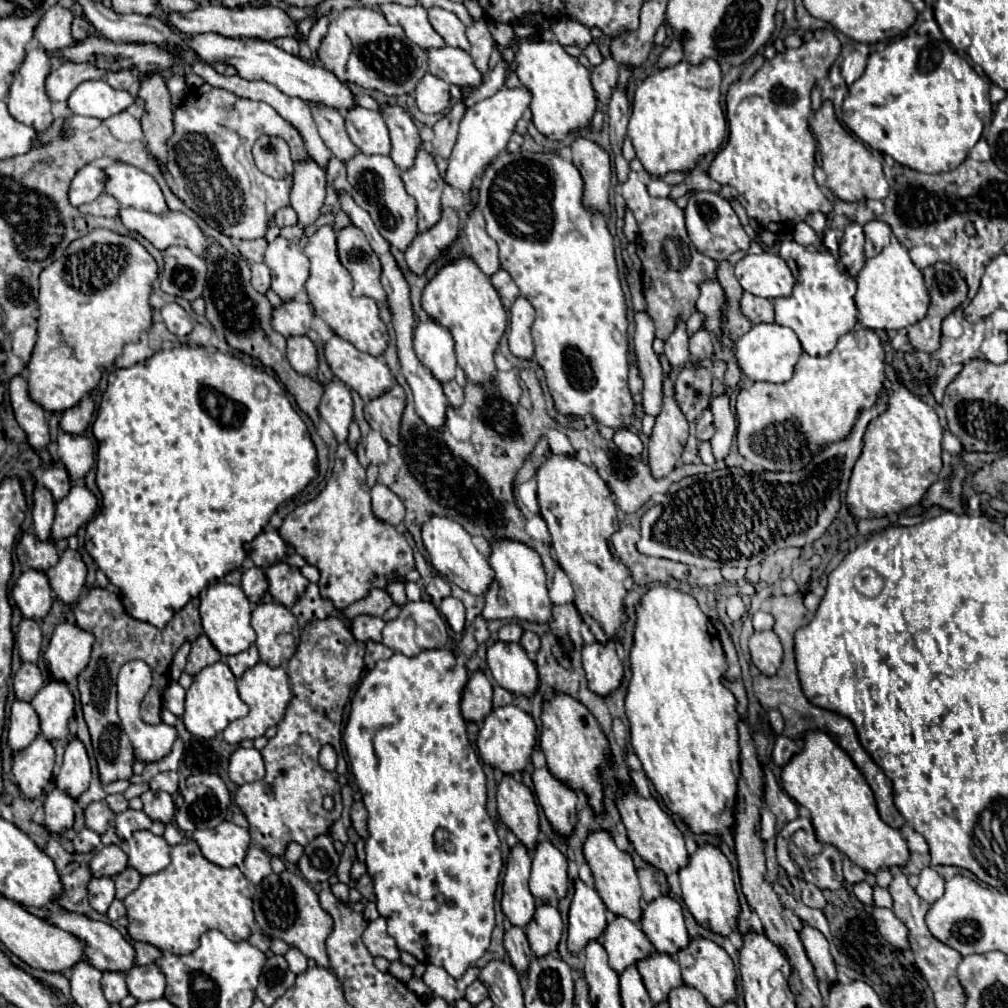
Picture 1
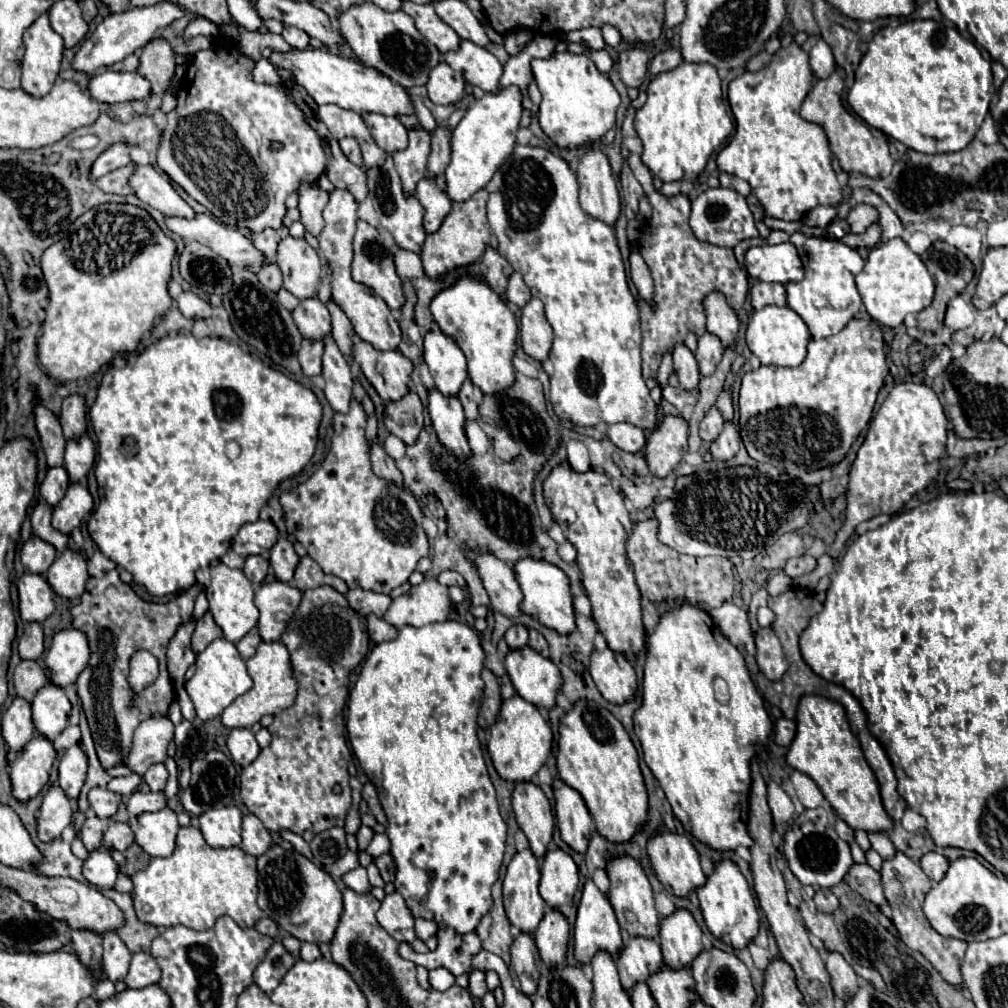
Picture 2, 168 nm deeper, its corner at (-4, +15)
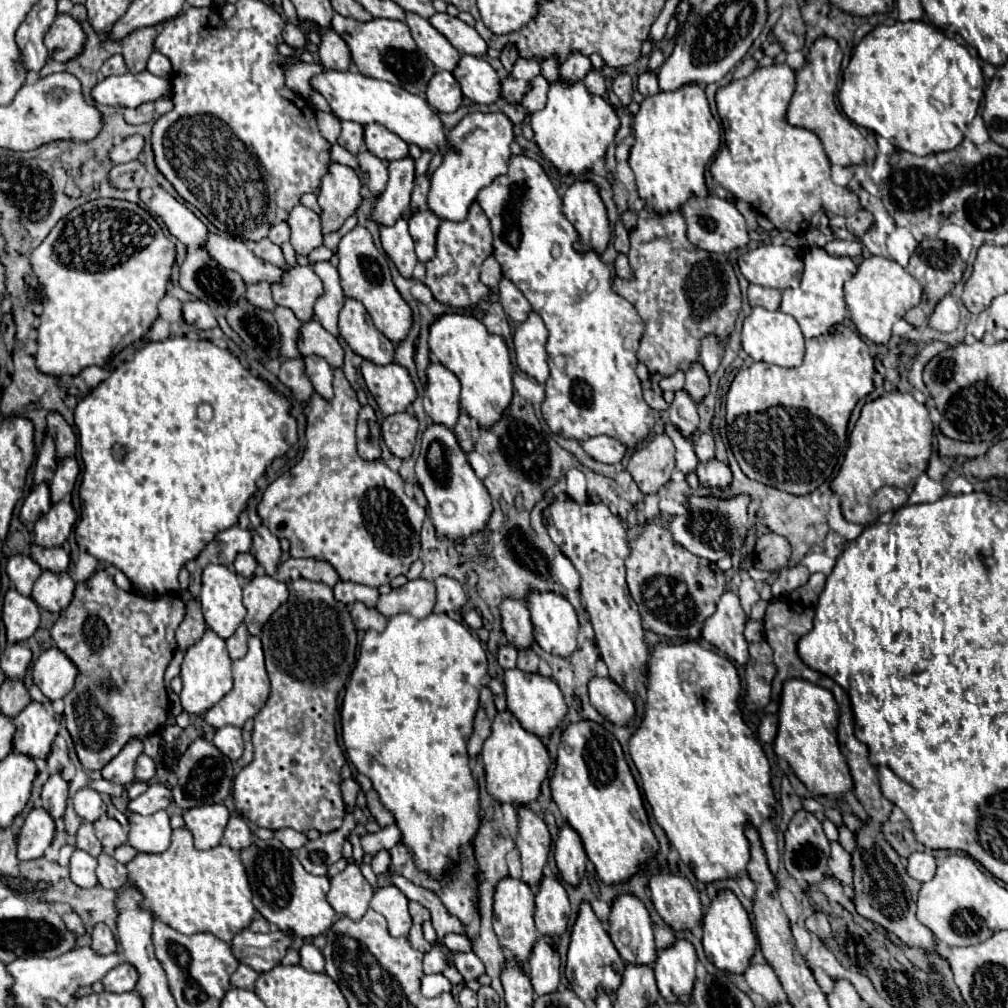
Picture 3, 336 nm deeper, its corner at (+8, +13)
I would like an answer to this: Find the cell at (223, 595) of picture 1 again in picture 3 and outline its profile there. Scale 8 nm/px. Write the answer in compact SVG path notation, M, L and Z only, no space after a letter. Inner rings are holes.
M210 563L204 567L200 603L206 625L222 639L234 635L246 617L238 575L224 565Z

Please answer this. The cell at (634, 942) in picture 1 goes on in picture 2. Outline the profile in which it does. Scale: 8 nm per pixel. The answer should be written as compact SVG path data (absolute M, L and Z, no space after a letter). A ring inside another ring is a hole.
M634 937L624 945L622 953L616 957L616 967L626 993L632 993L634 985L646 981L648 973L656 973L660 965L664 965L664 961L660 945L654 939Z

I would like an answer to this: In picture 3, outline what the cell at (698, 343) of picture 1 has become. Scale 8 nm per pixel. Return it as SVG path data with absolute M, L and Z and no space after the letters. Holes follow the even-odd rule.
M696 361L690 365L690 369L686 371L686 385L684 389L692 395L692 399L698 403L704 399L704 395L708 393L710 385L708 385L708 375L704 371L704 367Z

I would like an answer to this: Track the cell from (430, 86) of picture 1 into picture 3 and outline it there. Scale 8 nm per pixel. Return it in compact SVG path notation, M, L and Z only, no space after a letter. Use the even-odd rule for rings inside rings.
M438 71L426 87L428 105L440 113L452 113L460 107L462 91L450 71Z

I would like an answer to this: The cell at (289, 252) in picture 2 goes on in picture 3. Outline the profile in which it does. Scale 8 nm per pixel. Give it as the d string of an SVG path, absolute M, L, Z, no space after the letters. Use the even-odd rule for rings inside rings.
M294 265L284 269L282 279L272 283L272 297L276 305L288 307L300 321L314 315L314 301L322 295L322 281L310 265Z

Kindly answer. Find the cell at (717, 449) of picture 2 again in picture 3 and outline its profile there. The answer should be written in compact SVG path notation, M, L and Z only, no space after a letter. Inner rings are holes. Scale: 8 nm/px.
M710 459L706 463L700 461L696 473L698 473L700 483L706 487L724 487L732 481L732 473L730 473L728 465L718 459Z

